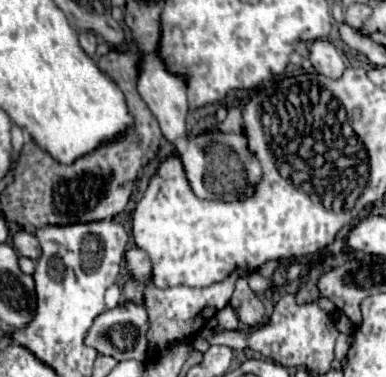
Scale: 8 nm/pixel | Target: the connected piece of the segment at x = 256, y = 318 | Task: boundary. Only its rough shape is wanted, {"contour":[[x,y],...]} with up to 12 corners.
{"contour":[[246,276],[236,282],[230,306],[240,322],[254,326],[264,314]]}

